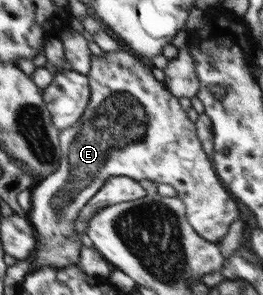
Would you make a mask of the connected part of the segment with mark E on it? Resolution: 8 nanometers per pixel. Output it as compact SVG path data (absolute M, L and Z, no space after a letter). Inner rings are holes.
M129 51L105 53L105 56L92 54L91 69L86 75L90 85L90 100L85 113L77 125L71 127L70 132L61 131L59 134L63 155L59 167L51 175L47 175L47 178L36 182L31 189L31 209L27 211L27 219L34 227L41 245L30 263L29 272L44 265L63 269L78 263L84 246L75 235L75 221L109 177L124 176L137 182L148 180L171 185L185 205L189 225L200 237L211 243L218 243L224 238L230 229L229 225L240 218L235 199L219 181L209 162L209 156L201 148L195 122L188 119L187 112L164 82L153 77L152 67Z

